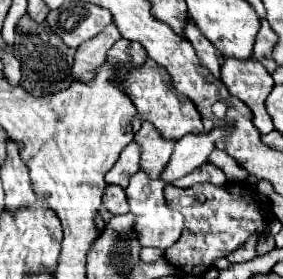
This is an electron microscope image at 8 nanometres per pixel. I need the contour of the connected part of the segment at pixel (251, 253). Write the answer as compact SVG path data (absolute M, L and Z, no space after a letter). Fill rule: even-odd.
M249 241L249 245L243 245L241 249L237 249L237 253L231 253L229 255L229 261L231 263L243 263L243 261L251 261L257 257L257 241Z

